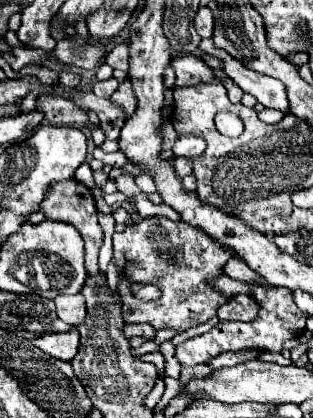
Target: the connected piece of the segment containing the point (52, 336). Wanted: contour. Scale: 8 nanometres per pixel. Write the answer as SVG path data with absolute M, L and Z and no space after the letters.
M70 330L70 332L64 332L64 334L58 334L58 332L46 332L46 334L40 334L32 340L32 344L36 348L40 348L42 352L46 352L48 356L52 358L60 358L60 360L66 360L70 362L74 356L76 356L76 350L78 350L78 330Z

